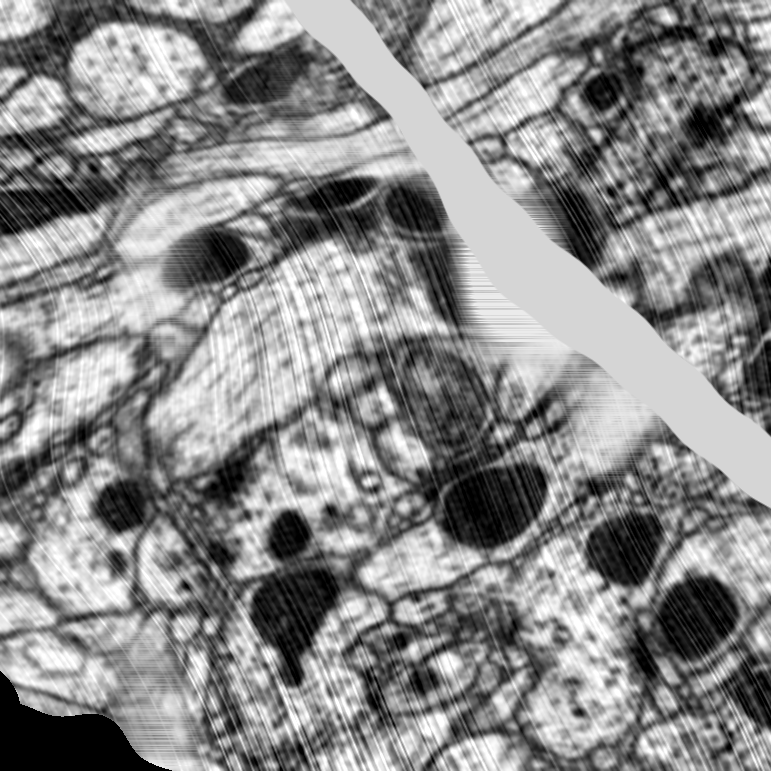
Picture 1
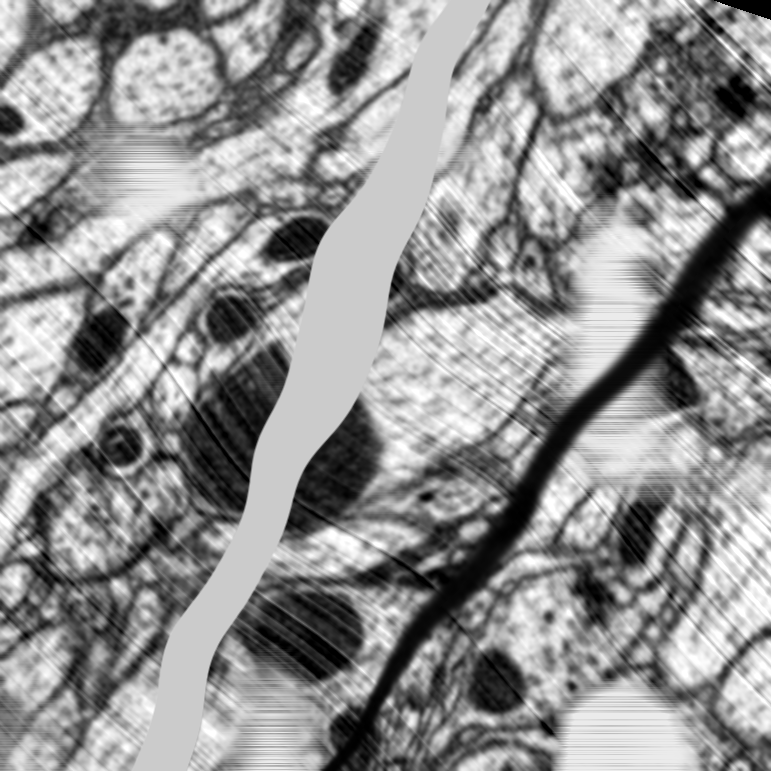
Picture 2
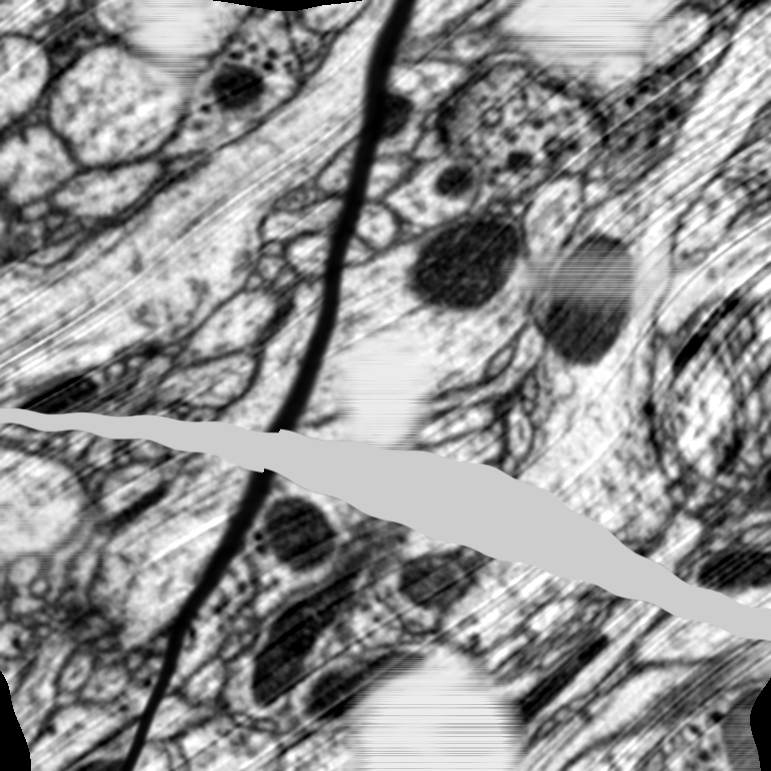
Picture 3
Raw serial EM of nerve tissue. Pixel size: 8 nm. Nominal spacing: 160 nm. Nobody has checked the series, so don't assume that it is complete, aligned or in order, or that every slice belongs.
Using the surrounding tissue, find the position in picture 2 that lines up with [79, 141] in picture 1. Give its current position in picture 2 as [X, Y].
[286, 55]

